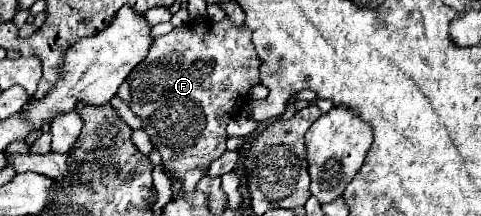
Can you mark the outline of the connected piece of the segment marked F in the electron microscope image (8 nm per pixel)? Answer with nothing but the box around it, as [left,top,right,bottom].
[117,18,261,200]

